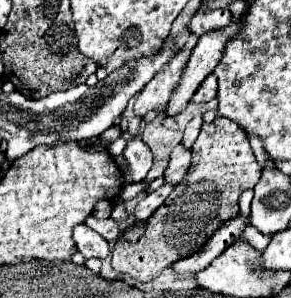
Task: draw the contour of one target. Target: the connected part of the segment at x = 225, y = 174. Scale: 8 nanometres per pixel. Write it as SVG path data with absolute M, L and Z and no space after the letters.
M215 118L203 124L193 148L193 170L173 188L167 200L143 224L143 236L137 242L119 238L111 250L111 264L117 272L135 280L149 282L173 262L195 254L215 234L215 230L239 214L239 194L253 188L261 176L261 166L249 146L249 138L233 120Z

